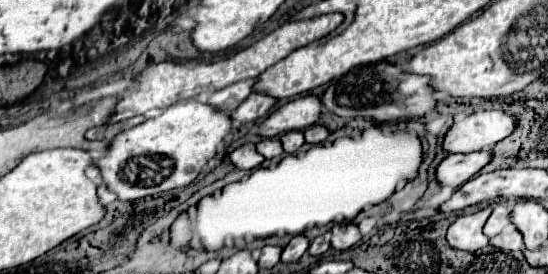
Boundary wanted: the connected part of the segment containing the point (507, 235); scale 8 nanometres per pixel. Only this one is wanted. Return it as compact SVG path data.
M508 226L506 230L502 230L502 234L494 236L490 240L494 246L498 246L500 250L506 250L506 252L516 252L516 250L522 250L524 244L522 244L522 234L516 230L516 226Z

